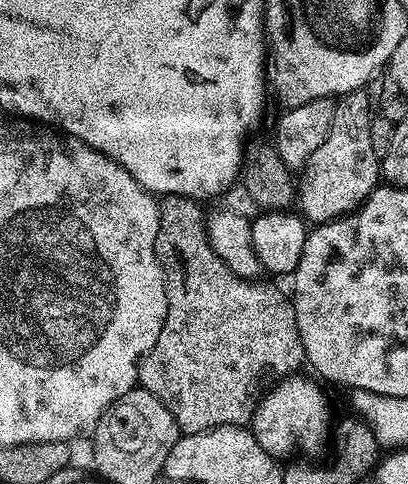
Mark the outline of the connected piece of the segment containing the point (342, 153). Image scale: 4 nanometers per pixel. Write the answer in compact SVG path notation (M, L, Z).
M360 88L349 92L340 97L336 105L335 118L331 122L331 130L327 138L323 138L323 146L319 146L319 150L315 150L311 158L307 158L305 167L299 172L296 203L299 205L300 215L313 226L338 220L341 216L348 216L350 212L357 211L379 184L379 158L375 150L371 150L371 126L369 125L371 112L368 112L371 105L368 91Z

